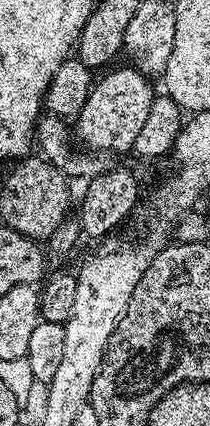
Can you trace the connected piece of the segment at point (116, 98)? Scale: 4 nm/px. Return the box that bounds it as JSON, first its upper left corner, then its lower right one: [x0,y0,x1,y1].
[74,65,154,152]

